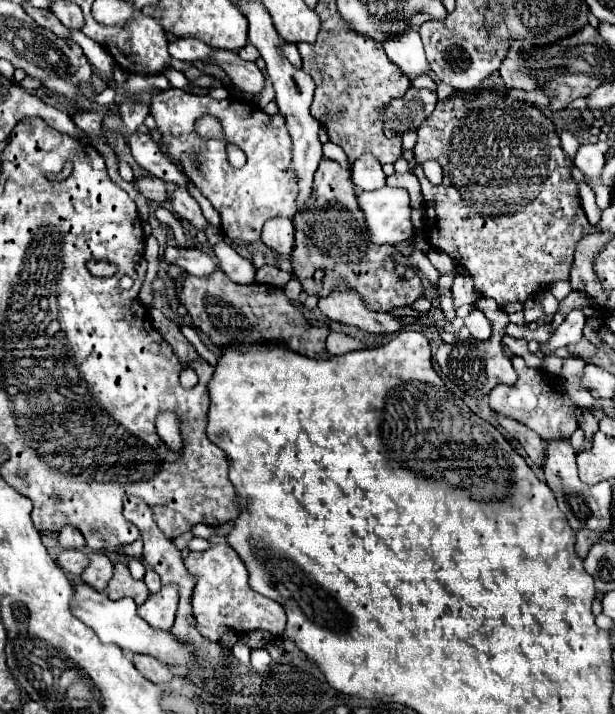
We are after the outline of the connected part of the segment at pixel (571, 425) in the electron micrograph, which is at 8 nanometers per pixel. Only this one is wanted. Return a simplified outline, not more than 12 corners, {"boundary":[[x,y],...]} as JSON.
{"boundary":[[529,369],[489,393],[491,411],[543,441],[577,429],[561,379]]}

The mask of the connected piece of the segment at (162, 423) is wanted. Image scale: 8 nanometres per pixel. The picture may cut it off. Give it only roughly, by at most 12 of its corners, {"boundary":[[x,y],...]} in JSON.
{"boundary":[[173,413],[157,417],[157,433],[171,447],[179,449],[179,421]]}

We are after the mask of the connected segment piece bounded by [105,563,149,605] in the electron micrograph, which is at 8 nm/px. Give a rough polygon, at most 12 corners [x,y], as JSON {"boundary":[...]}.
{"boundary":[[123,563],[113,565],[105,589],[109,599],[131,597],[137,605],[149,597],[143,581],[135,581]]}

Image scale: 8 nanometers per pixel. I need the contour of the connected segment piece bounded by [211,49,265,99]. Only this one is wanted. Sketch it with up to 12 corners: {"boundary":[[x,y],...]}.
{"boundary":[[215,49],[211,61],[225,69],[247,99],[261,95],[265,75],[237,53]]}

